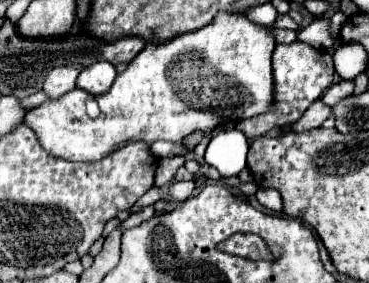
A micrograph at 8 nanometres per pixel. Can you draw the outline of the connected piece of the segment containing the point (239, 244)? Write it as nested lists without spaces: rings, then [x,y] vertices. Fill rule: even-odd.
[[[235,233],[227,241],[221,243],[221,249],[229,255],[247,257],[247,259],[275,259],[273,251],[267,247],[259,235],[247,235],[247,233]]]

